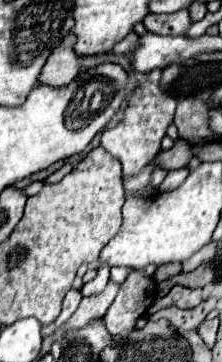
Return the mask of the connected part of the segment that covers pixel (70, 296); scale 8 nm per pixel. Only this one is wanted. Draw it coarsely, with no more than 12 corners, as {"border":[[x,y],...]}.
{"border":[[71,289],[62,303],[61,313],[54,321],[56,328],[78,308],[83,295]]}

